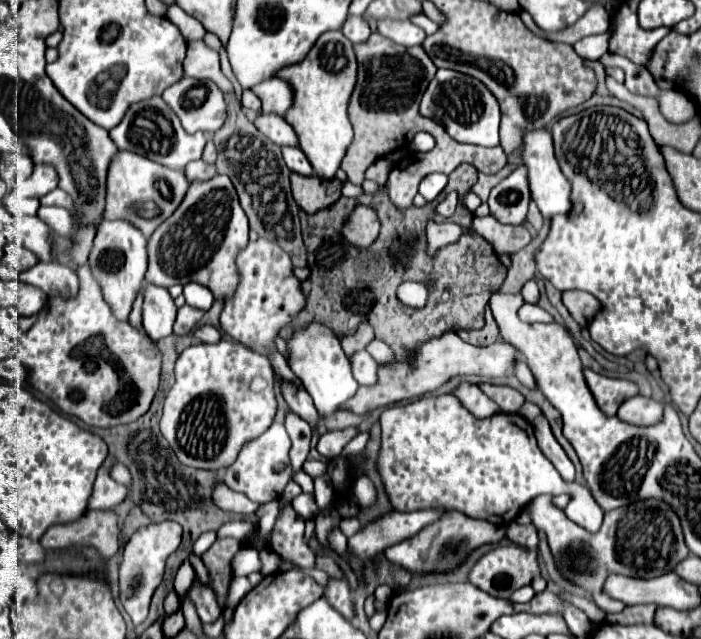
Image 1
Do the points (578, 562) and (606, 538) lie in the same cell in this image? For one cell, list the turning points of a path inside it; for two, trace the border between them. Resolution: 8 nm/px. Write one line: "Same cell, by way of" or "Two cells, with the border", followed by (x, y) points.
Same cell, by way of (593, 552)

